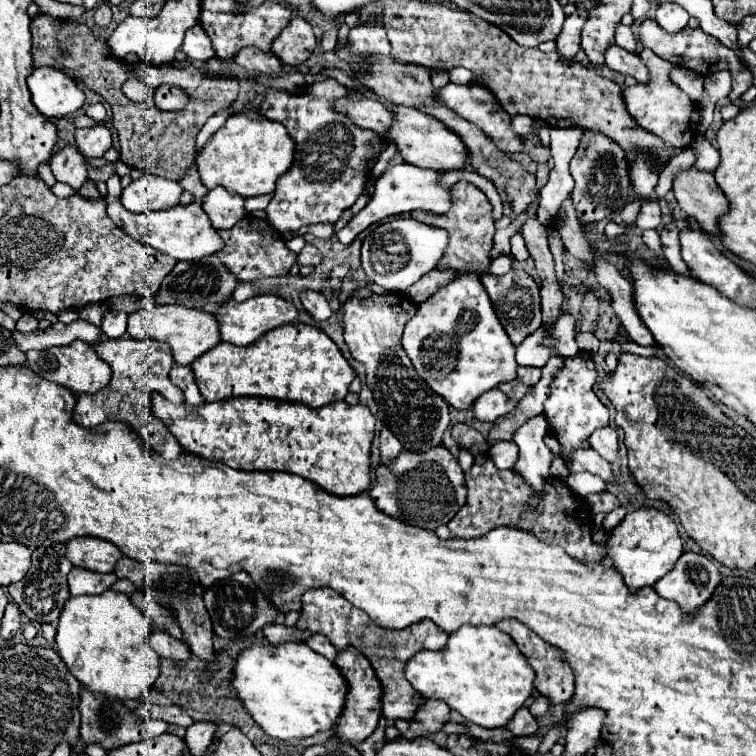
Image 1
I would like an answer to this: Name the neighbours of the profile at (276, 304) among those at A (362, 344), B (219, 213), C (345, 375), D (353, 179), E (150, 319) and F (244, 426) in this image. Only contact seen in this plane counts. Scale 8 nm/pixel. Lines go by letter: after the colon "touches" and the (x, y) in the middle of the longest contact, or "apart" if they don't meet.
A: apart
B: apart
C: touches (258, 336)
D: apart
E: touches (217, 327)
F: apart

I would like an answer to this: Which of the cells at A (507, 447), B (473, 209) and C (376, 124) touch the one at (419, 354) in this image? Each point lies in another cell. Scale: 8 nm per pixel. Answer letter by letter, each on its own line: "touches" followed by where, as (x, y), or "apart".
A: apart
B: touches (468, 272)
C: apart

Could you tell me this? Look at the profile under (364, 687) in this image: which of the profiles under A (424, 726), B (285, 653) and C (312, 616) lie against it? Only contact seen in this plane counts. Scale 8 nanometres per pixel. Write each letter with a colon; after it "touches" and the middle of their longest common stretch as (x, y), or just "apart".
A: apart
B: touches (346, 692)
C: touches (373, 670)

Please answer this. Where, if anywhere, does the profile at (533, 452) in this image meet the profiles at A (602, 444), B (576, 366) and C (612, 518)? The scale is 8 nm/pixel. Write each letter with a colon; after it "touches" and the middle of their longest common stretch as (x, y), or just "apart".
A: apart
B: touches (546, 422)
C: apart

